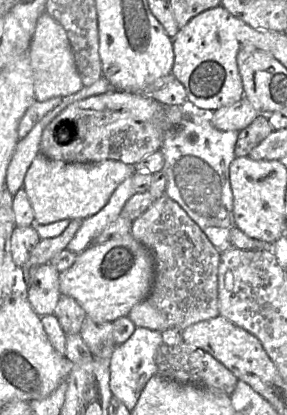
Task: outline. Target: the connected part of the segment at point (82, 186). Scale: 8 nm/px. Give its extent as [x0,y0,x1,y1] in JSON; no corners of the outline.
[23,154,133,225]

